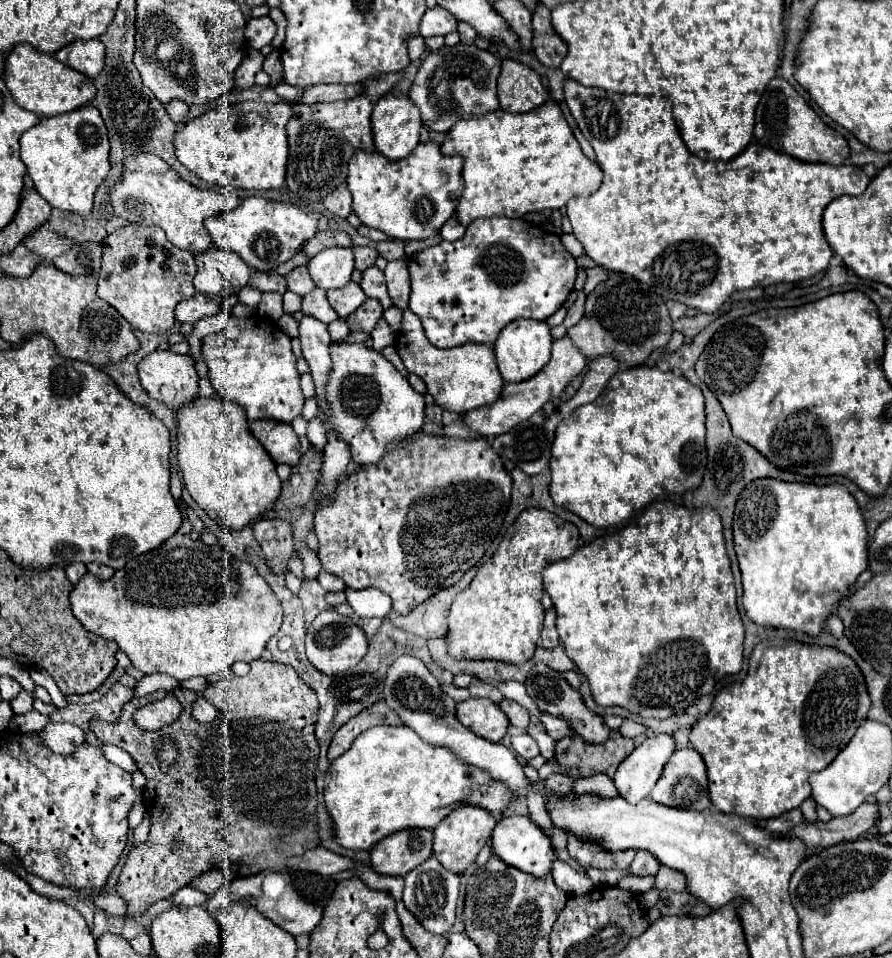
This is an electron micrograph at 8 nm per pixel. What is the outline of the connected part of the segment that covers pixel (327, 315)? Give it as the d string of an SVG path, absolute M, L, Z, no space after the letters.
M314 288L310 294L304 296L304 300L302 300L302 312L314 314L324 324L338 320L338 314L334 312L334 308L326 300L326 292L320 290L320 288Z

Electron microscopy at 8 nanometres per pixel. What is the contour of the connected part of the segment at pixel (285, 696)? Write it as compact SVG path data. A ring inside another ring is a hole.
M254 660L250 662L250 672L242 678L232 678L232 680L222 680L222 682L214 682L210 686L206 686L206 690L202 692L202 698L206 698L208 702L214 702L214 706L220 710L220 718L210 724L210 726L202 726L198 722L192 720L190 716L190 710L192 710L192 704L196 702L198 694L192 692L192 690L186 690L186 688L176 688L170 692L174 698L178 698L178 702L182 704L182 714L176 722L164 726L162 730L158 732L144 732L144 730L138 730L134 724L132 724L132 714L136 708L140 706L146 706L150 702L156 702L156 700L162 700L168 696L168 692L164 690L158 690L158 692L152 692L144 698L132 698L130 702L124 704L122 708L122 714L118 718L118 722L114 724L108 724L108 722L100 722L100 720L94 720L92 722L92 730L96 732L96 736L104 742L104 744L114 744L122 750L126 750L138 764L138 768L142 770L142 774L148 778L146 786L144 786L144 808L150 812L152 816L152 828L150 828L150 834L148 834L148 840L138 844L136 848L130 850L128 858L126 858L126 864L124 864L124 870L120 874L120 880L116 884L116 892L118 896L126 902L126 918L138 918L138 916L144 916L144 912L148 912L148 908L158 902L158 900L164 900L164 898L170 898L172 894L176 894L180 888L184 888L186 884L190 884L194 878L198 878L200 874L204 872L210 872L210 870L228 870L232 872L234 878L240 878L240 876L252 876L256 872L262 872L262 870L274 870L274 872L282 872L282 870L288 870L288 860L294 858L294 856L302 856L306 850L312 850L316 846L320 846L320 838L318 838L318 832L316 832L316 784L314 784L314 770L316 770L316 760L318 760L318 742L314 740L314 724L316 724L316 712L318 712L318 700L316 700L316 694L312 688L308 688L304 684L304 680L298 676L298 672L294 672L292 666L288 664L280 664L280 662L272 662L272 660ZM156 740L170 740L174 742L176 750L178 750L178 758L170 764L170 766L164 766L160 760L158 760L158 750L154 746ZM226 830L226 838L220 840L220 832Z

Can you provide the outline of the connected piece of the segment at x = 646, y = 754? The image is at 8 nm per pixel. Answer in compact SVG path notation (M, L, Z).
M654 734L636 746L616 770L614 784L624 800L636 804L646 798L660 778L664 764L676 750L672 734Z

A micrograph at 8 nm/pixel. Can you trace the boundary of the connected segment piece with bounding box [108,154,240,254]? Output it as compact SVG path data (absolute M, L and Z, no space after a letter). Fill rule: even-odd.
M134 154L124 160L124 172L120 182L116 182L108 190L108 204L112 214L140 226L160 226L166 232L166 238L192 254L204 252L210 248L212 240L204 228L204 218L234 210L238 206L238 196L216 192L216 190L202 190L198 186L188 184L182 180L160 156L156 154Z

